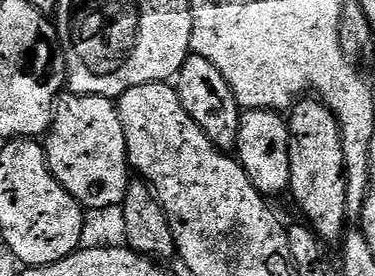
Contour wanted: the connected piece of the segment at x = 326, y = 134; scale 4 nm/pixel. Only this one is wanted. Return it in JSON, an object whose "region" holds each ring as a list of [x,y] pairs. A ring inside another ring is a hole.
{"region":[[[307,96],[289,111],[289,198],[304,214],[306,225],[315,231],[324,244],[338,243],[348,229],[347,165],[343,155],[341,128],[333,112],[318,97]]]}

